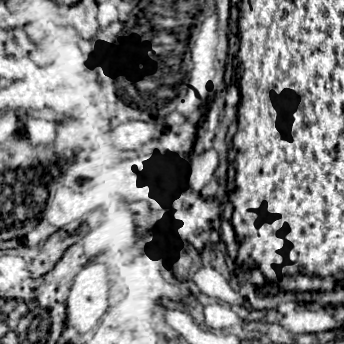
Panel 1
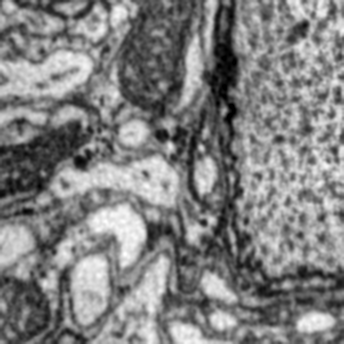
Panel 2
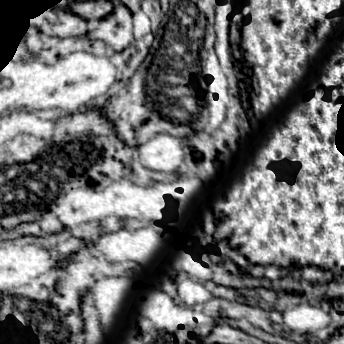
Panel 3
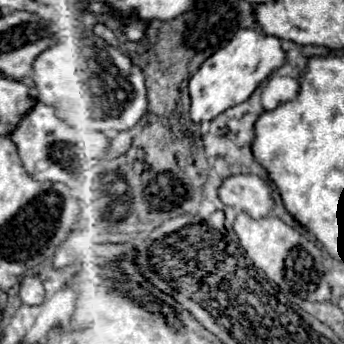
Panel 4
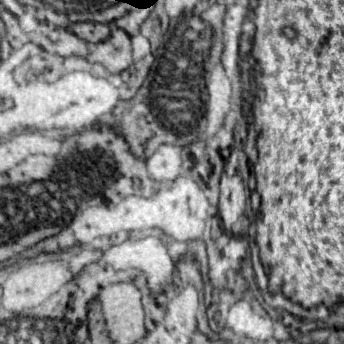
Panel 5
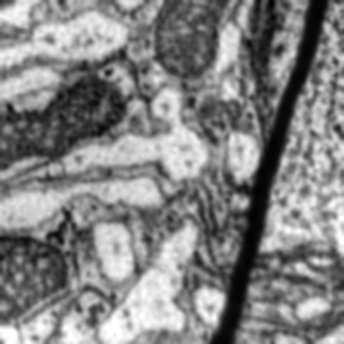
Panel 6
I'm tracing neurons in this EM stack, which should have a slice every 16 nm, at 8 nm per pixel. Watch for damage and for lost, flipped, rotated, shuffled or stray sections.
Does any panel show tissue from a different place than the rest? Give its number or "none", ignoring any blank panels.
4

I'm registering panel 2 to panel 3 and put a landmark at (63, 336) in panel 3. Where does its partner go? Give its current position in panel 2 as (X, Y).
(41, 318)

